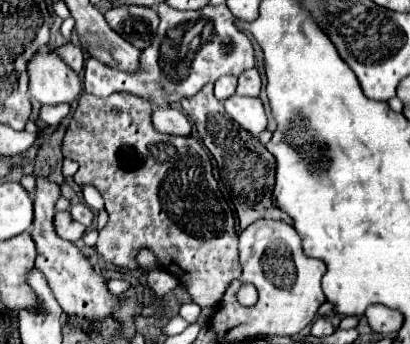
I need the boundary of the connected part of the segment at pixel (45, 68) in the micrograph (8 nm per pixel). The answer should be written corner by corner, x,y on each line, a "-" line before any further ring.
49,46
27,62
27,74
29,94
41,104
73,102
81,92
79,76

